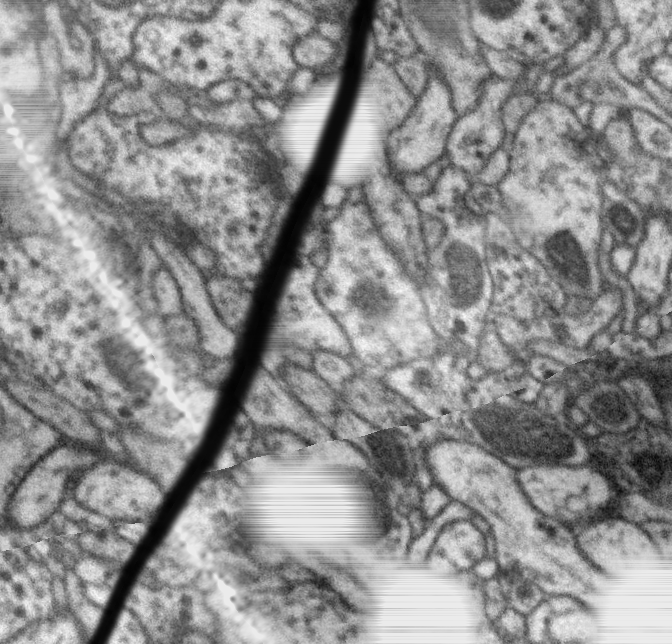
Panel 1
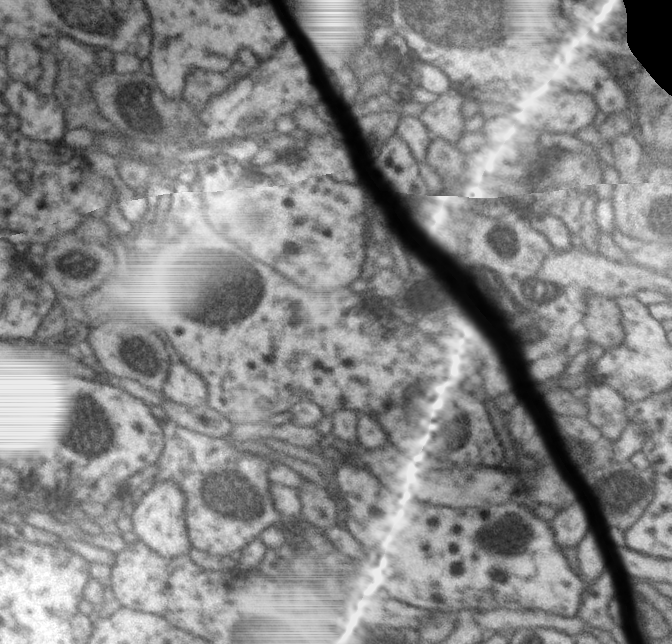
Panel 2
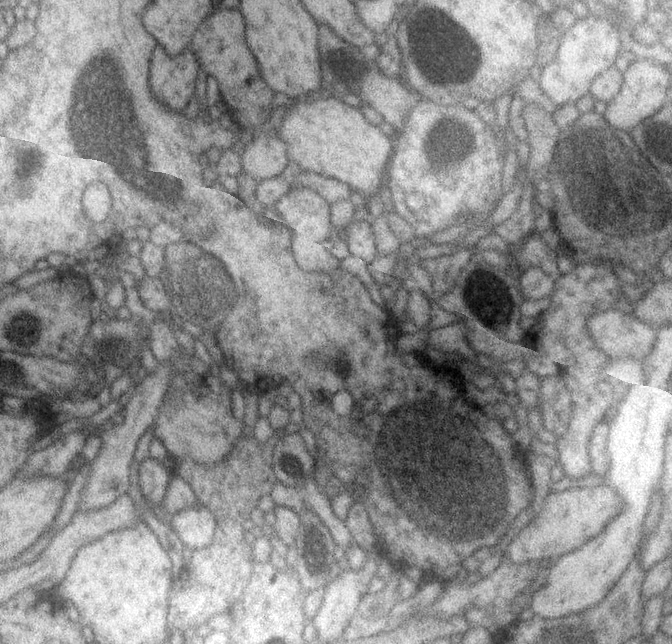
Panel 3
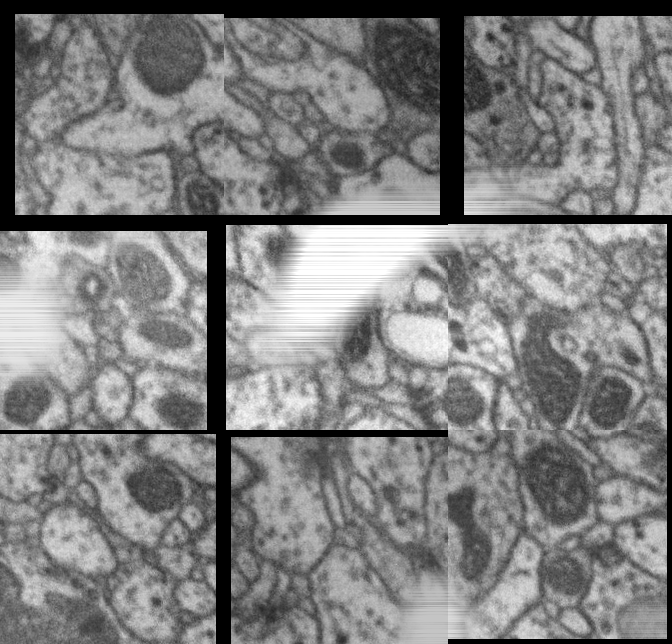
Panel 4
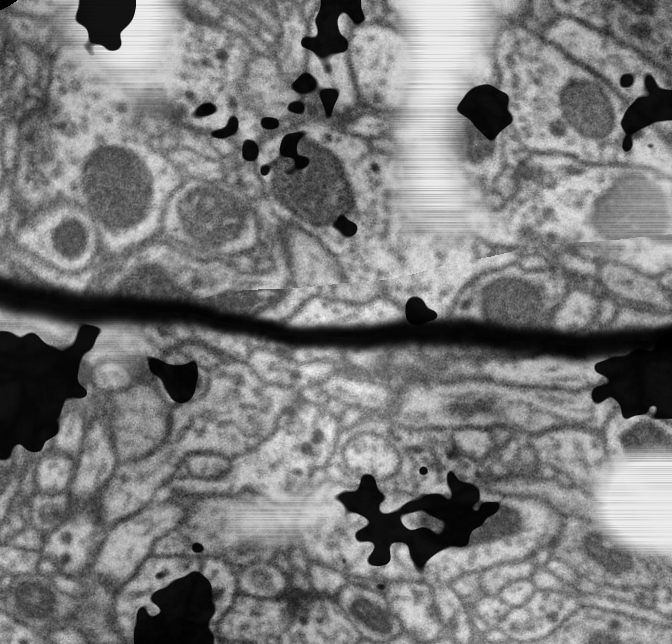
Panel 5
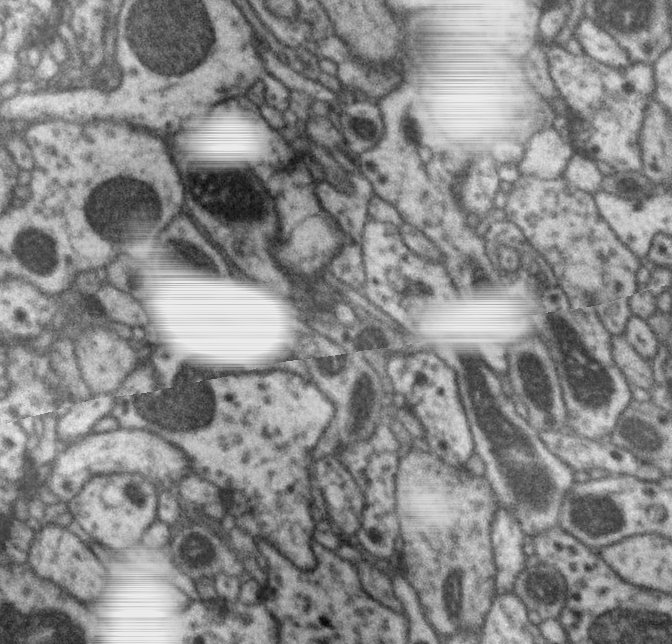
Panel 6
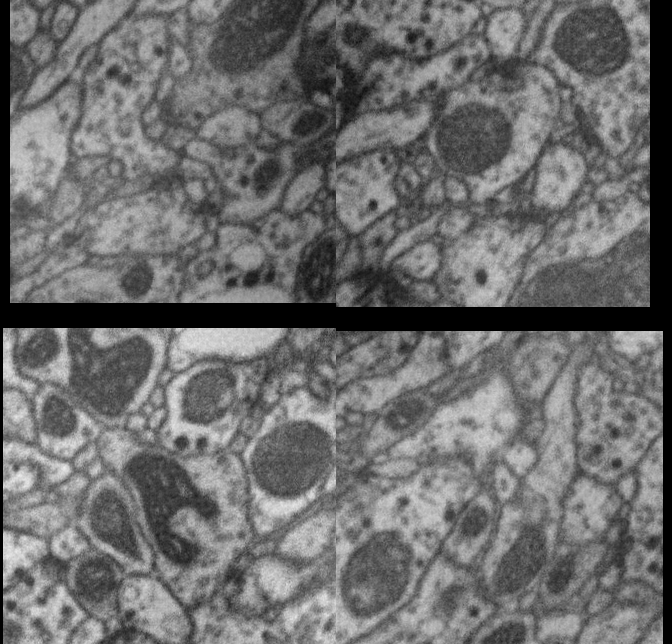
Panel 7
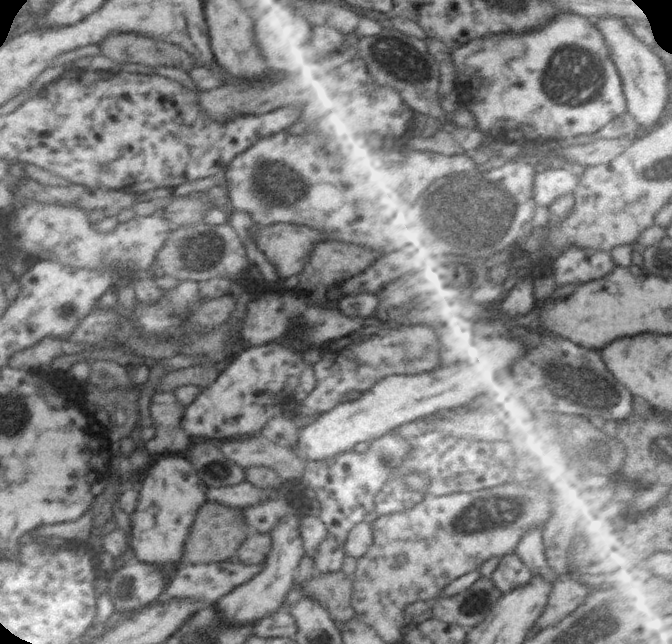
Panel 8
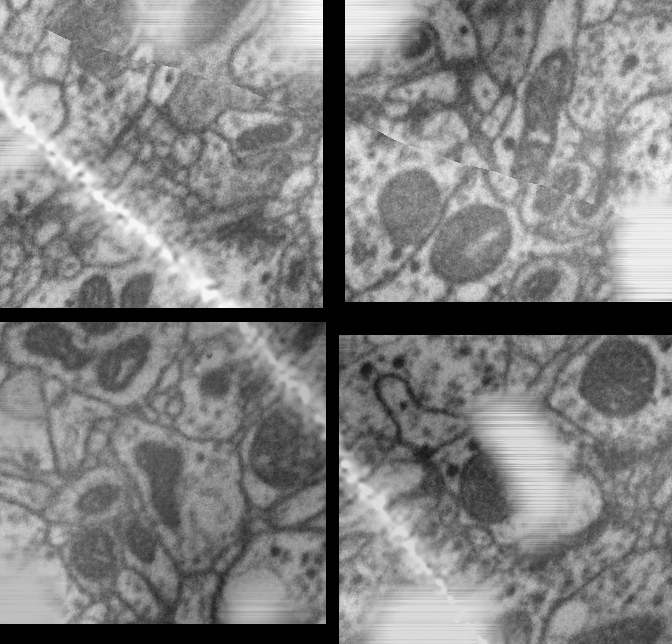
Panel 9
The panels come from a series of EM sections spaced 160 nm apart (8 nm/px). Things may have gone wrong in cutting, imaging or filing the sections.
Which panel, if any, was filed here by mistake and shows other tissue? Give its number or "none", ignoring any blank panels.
3

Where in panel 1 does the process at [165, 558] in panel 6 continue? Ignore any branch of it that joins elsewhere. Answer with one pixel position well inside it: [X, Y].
[107, 546]

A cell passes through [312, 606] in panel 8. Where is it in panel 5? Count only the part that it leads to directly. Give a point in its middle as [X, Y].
[217, 586]

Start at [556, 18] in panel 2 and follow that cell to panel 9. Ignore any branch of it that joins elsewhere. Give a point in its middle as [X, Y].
[50, 60]

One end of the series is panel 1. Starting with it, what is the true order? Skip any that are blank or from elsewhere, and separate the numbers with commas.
1, 8, 5, 6, 4, 7, 9, 2

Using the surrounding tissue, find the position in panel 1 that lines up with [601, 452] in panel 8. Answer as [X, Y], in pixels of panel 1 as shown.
[608, 406]

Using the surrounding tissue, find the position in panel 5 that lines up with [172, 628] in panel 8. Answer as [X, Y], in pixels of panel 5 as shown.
[89, 520]

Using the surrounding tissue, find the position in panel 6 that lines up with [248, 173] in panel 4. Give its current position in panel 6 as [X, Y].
[277, 151]

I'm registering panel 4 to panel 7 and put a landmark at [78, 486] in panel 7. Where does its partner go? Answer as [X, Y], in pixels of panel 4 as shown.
[590, 474]

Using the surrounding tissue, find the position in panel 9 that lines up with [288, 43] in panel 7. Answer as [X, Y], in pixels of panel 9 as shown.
[244, 34]

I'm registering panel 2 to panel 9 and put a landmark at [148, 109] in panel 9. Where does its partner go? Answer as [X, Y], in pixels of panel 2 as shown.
[450, 83]

